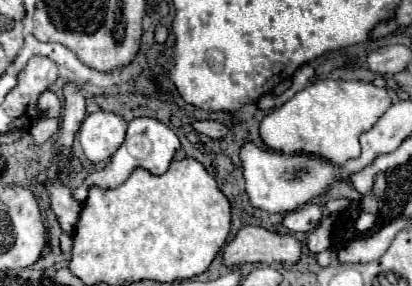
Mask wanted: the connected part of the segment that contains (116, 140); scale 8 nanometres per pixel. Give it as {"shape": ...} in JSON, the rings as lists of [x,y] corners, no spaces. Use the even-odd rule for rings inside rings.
{"shape":[[[108,111],[90,113],[80,127],[80,143],[88,161],[98,163],[110,159],[122,145],[128,123]]]}

